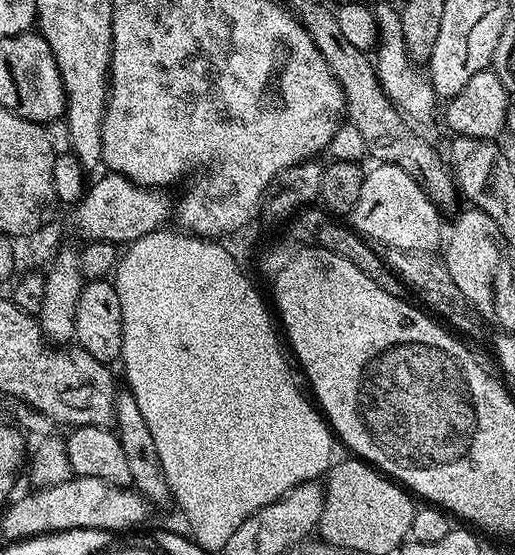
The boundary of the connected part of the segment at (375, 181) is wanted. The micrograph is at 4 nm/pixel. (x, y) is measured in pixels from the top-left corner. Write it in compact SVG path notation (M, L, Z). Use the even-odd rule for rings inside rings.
M381 163L373 167L374 170L366 173L364 187L360 187L360 199L356 199L356 207L352 214L354 232L361 233L371 243L413 253L437 250L444 237L442 217L438 214L441 213L439 206L435 205L431 197L427 197L426 192L419 187L418 181L412 179L412 175L408 175L408 171L395 165Z

